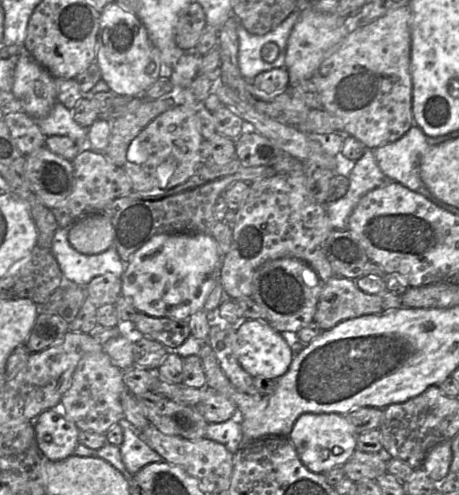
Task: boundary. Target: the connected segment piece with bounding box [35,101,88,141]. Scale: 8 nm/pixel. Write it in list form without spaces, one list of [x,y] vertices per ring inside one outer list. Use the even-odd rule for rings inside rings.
[[[57,101],[51,112],[43,118],[35,119],[43,134],[47,136],[59,135],[68,136],[75,140],[87,140],[88,128],[79,125],[72,117],[71,110],[66,108],[62,103]]]

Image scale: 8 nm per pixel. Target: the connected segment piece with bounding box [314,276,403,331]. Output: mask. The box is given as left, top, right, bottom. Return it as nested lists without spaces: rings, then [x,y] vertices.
[[[333,276],[323,285],[314,321],[322,331],[327,331],[345,320],[370,314],[383,314],[402,307],[400,296],[387,289],[379,294],[368,294],[357,287],[355,280]]]

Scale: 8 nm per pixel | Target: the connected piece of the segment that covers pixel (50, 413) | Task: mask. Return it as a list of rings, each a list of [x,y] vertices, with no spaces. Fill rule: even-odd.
[[[60,408],[43,411],[33,425],[37,445],[49,460],[60,461],[74,455],[80,430]]]

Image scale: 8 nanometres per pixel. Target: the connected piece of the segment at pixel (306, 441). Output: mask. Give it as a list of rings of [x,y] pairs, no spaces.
[[[304,413],[295,421],[287,437],[303,465],[314,473],[325,473],[343,466],[357,449],[358,433],[345,415]]]

